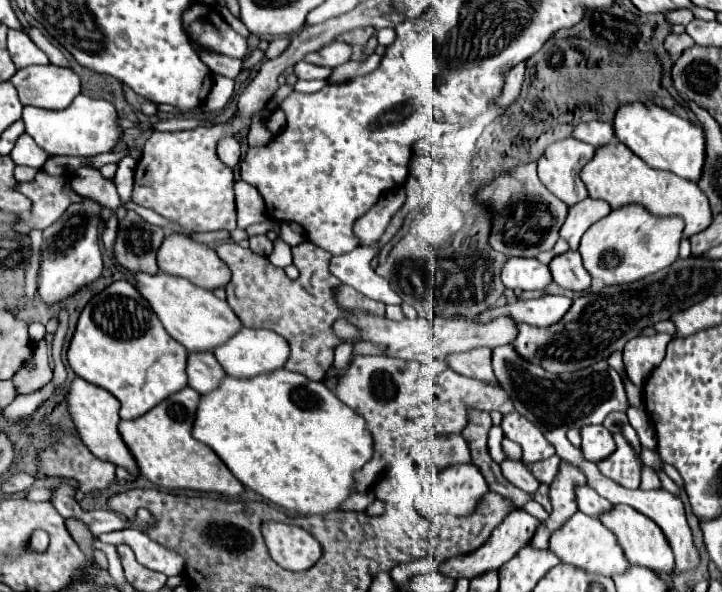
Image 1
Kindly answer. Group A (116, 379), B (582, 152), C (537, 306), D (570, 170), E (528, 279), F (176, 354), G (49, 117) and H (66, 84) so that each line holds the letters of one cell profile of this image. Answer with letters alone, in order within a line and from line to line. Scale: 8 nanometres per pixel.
A F
B D
C
E
G
H

